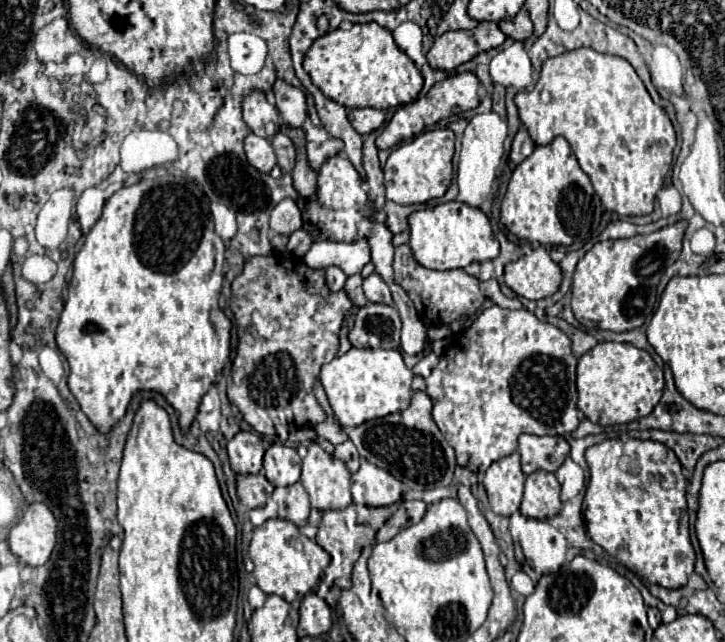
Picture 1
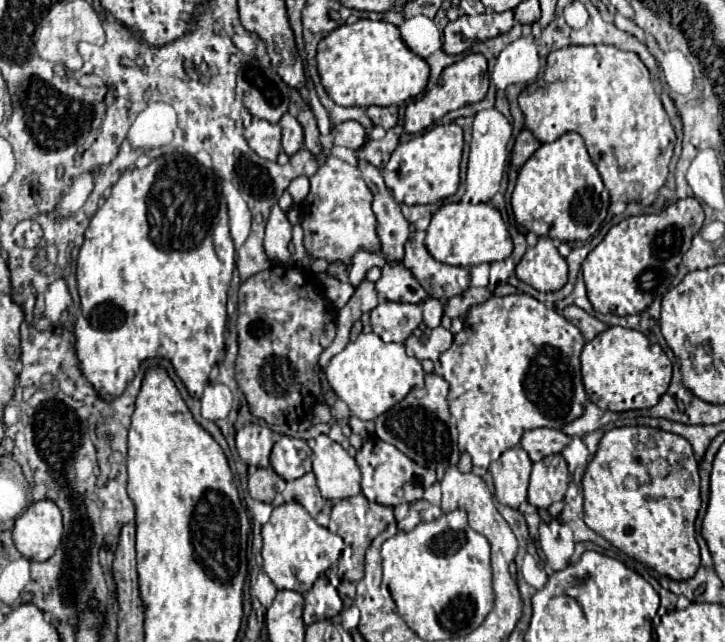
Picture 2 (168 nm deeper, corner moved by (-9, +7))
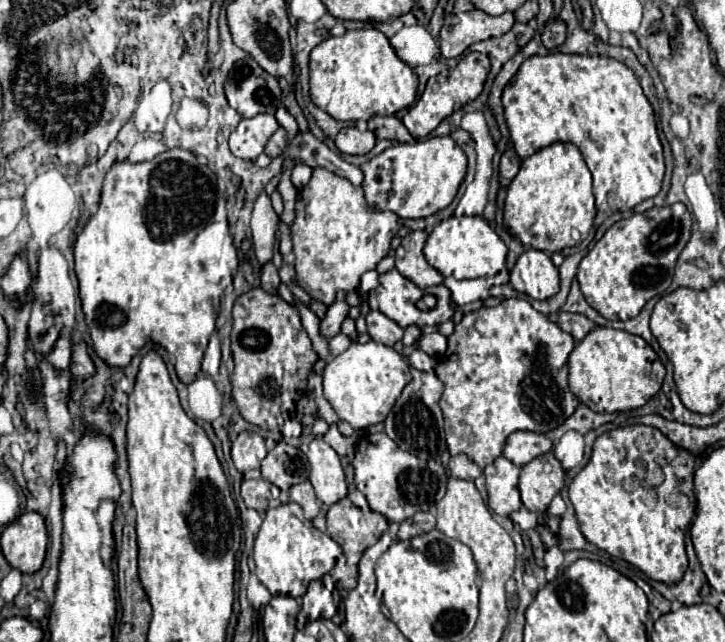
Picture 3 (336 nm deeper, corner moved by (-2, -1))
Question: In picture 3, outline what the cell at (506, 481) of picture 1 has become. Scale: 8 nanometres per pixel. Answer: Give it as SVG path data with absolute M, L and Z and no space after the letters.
M497 457L491 465L483 469L487 481L487 505L497 515L509 515L522 506L519 497L519 473L521 469L505 457Z

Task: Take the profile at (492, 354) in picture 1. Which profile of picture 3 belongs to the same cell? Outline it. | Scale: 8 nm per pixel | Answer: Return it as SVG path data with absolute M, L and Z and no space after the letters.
M505 299L505 301L501 301L501 303L495 305L495 307L481 307L481 309L477 309L477 311L465 313L463 319L455 325L455 333L449 337L449 349L447 349L447 353L437 361L437 367L435 367L437 377L439 377L441 383L445 385L445 391L443 391L441 399L439 399L439 407L441 407L443 413L443 430L445 431L445 439L449 453L451 453L451 455L463 453L463 455L467 455L473 463L477 463L481 469L485 469L489 463L493 463L493 459L497 459L497 457L503 455L505 441L507 441L507 437L509 437L513 431L549 433L551 429L557 429L559 425L563 425L563 421L569 419L569 417L575 413L577 405L579 405L577 397L571 393L569 383L567 383L567 375L569 375L569 363L567 363L567 359L569 359L569 353L573 351L573 347L575 347L575 339L573 339L569 333L561 331L561 329L559 329L553 321L549 321L545 315L541 315L539 311L535 311L535 309L531 307L531 303L525 301L525 299Z

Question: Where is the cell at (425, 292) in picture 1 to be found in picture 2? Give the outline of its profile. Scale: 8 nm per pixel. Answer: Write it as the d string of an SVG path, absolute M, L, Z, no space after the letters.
M424 231L412 233L406 241L404 251L404 267L416 275L418 283L428 291L430 297L450 299L470 287L468 269L440 263L428 253L424 245Z

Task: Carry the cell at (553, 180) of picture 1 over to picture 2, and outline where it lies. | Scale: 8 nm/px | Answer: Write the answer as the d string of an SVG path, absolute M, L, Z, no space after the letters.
M564 133L552 143L542 143L520 169L512 193L516 221L538 237L550 237L562 243L586 241L594 235L606 217L608 203L602 177L578 133Z

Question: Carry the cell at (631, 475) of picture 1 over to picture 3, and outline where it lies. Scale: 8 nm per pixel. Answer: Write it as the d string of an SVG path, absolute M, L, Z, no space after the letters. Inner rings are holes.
M631 425L597 437L589 463L569 485L569 499L585 539L639 567L647 577L673 585L687 569L685 533L695 515L695 457L675 447L659 429ZM661 473L659 483L655 475Z

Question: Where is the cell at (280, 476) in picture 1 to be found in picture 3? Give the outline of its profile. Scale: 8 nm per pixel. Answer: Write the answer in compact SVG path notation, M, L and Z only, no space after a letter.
M279 441L263 459L261 473L263 479L277 485L281 491L289 491L291 485L303 483L307 479L307 459L301 449Z

